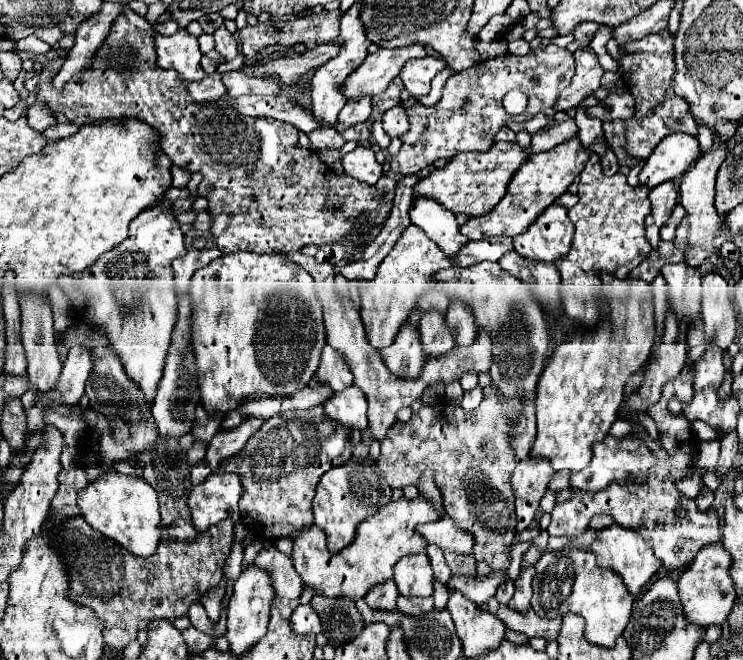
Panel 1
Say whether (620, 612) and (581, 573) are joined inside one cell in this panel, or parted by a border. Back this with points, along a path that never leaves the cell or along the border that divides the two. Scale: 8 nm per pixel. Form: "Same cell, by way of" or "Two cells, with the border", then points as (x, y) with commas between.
Same cell, by way of (608, 586)

